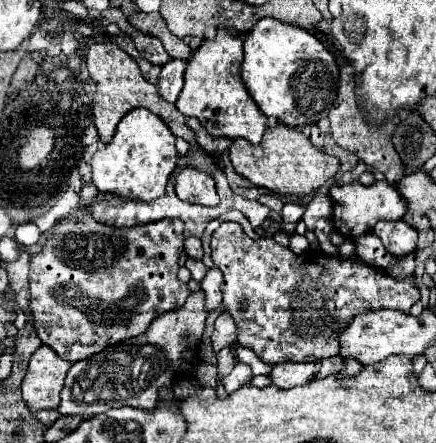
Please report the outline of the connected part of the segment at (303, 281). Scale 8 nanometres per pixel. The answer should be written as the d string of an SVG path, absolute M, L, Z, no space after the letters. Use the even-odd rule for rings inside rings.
M224 221L212 235L212 259L214 265L224 273L224 305L232 315L238 329L238 345L252 349L266 365L284 361L320 361L336 357L340 353L340 333L348 323L364 313L382 307L392 307L394 295L420 295L414 279L398 281L388 273L378 271L360 259L338 259L326 257L320 251L306 251L302 255L292 253L288 247L280 247L272 237L250 239L244 229L234 221Z

